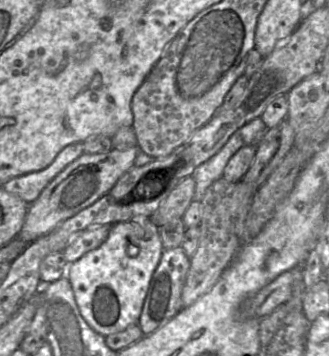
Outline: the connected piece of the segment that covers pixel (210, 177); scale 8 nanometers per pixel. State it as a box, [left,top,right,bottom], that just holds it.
[192,132,244,202]

